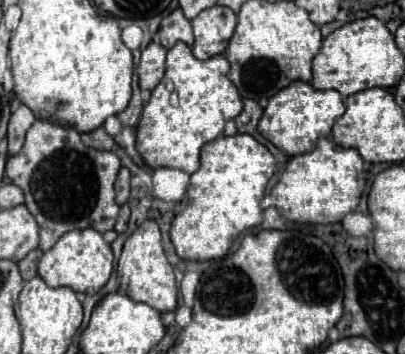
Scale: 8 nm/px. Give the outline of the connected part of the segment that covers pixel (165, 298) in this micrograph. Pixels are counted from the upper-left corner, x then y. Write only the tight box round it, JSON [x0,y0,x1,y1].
[117,220,177,312]

